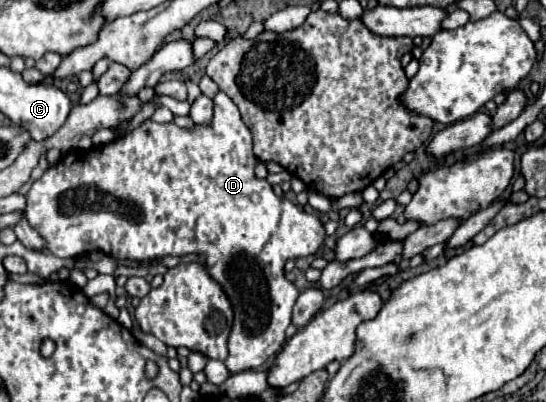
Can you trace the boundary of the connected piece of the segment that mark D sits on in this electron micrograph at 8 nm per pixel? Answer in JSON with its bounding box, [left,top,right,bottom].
[25,91,325,373]

